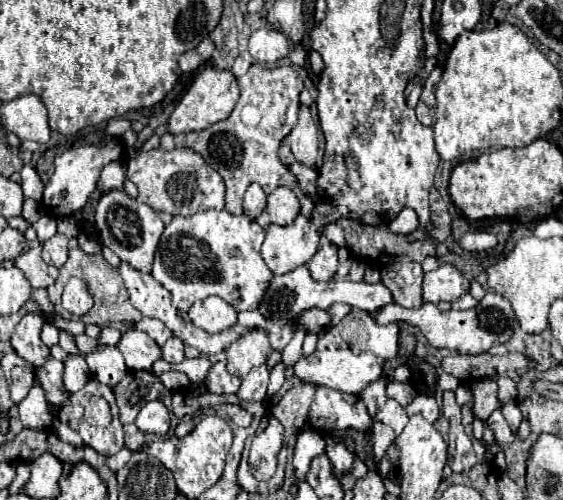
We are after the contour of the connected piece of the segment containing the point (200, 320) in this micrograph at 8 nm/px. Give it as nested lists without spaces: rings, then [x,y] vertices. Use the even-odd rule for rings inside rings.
[[[207,297],[205,301],[197,301],[189,309],[189,319],[207,333],[221,333],[225,329],[237,327],[235,307],[221,297]]]

